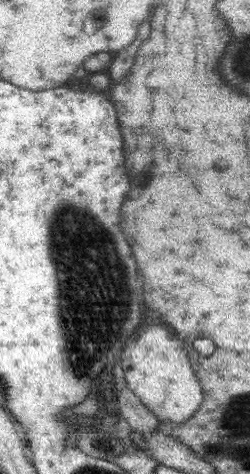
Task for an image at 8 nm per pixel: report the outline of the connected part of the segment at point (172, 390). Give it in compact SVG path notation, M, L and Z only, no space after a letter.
M150 326L138 340L130 340L122 350L125 382L142 405L157 418L161 427L177 426L192 417L204 402L204 394L180 340L166 328Z

